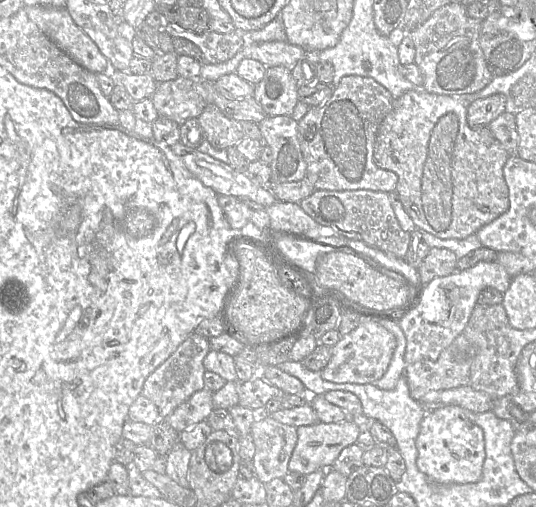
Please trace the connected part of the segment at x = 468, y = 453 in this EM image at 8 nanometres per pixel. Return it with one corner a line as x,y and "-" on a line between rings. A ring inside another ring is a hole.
459,406
427,411
416,439
417,467
440,484
476,483
482,478
486,458
483,430
473,421
473,412

